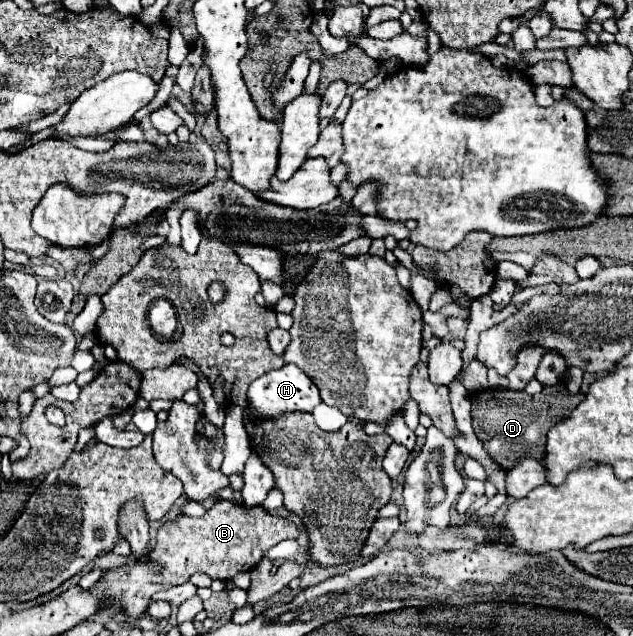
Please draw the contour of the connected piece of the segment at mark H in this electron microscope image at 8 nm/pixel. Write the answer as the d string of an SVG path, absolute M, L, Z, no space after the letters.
M287 364L251 382L249 392L247 392L247 412L251 416L249 422L253 424L255 422L253 418L273 418L273 416L291 414L291 412L311 412L319 402L321 402L319 390L307 378L307 374L299 370L295 364Z

